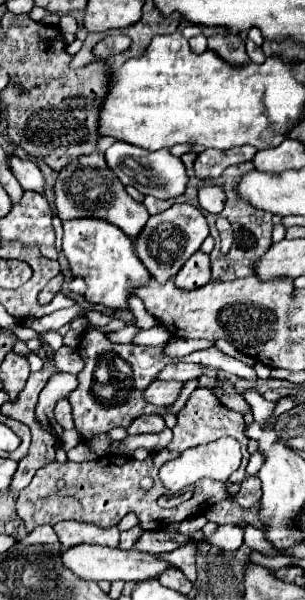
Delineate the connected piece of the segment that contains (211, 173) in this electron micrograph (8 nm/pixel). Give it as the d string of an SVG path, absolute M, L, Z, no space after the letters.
M238 146L230 150L218 150L218 148L206 148L198 154L194 162L194 174L199 179L217 178L232 164L248 162L252 160L256 148L252 146Z

